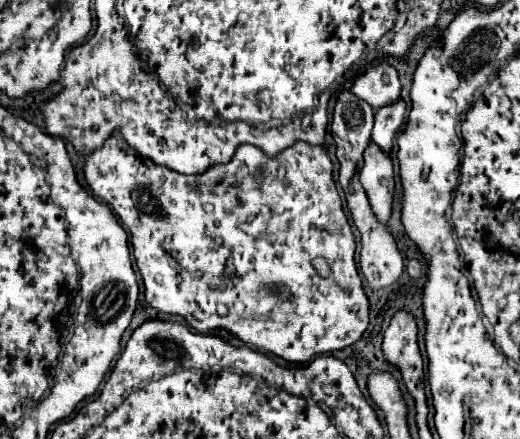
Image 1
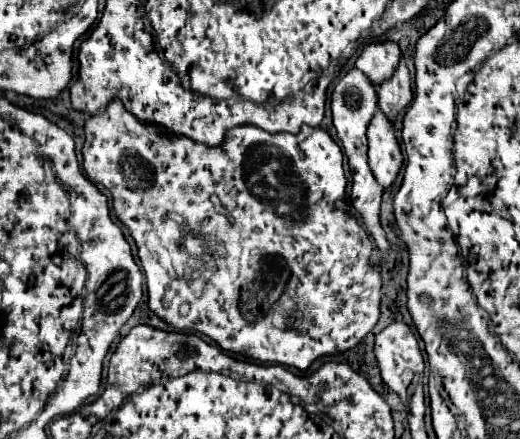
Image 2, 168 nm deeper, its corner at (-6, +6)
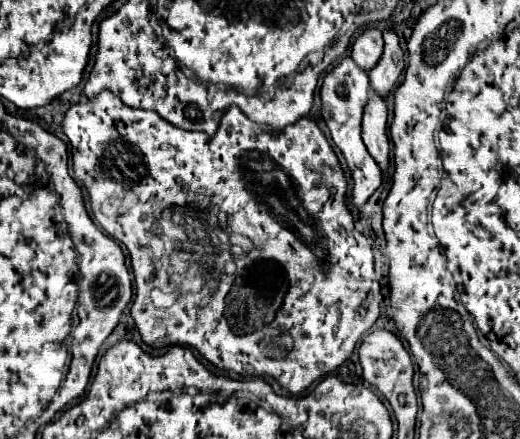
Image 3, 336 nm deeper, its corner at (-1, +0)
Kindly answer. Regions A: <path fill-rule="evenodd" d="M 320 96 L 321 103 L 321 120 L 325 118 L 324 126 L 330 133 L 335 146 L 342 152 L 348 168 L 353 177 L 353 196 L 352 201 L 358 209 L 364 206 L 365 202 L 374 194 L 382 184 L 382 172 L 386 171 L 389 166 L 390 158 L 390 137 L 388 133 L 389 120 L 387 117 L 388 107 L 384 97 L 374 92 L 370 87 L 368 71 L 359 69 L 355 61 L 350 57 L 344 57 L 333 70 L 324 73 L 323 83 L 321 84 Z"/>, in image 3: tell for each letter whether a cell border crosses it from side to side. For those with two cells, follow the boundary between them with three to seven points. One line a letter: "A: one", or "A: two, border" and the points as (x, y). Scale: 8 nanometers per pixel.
A: two, border (370, 88), (362, 107), (361, 138), (368, 153), (382, 171)

